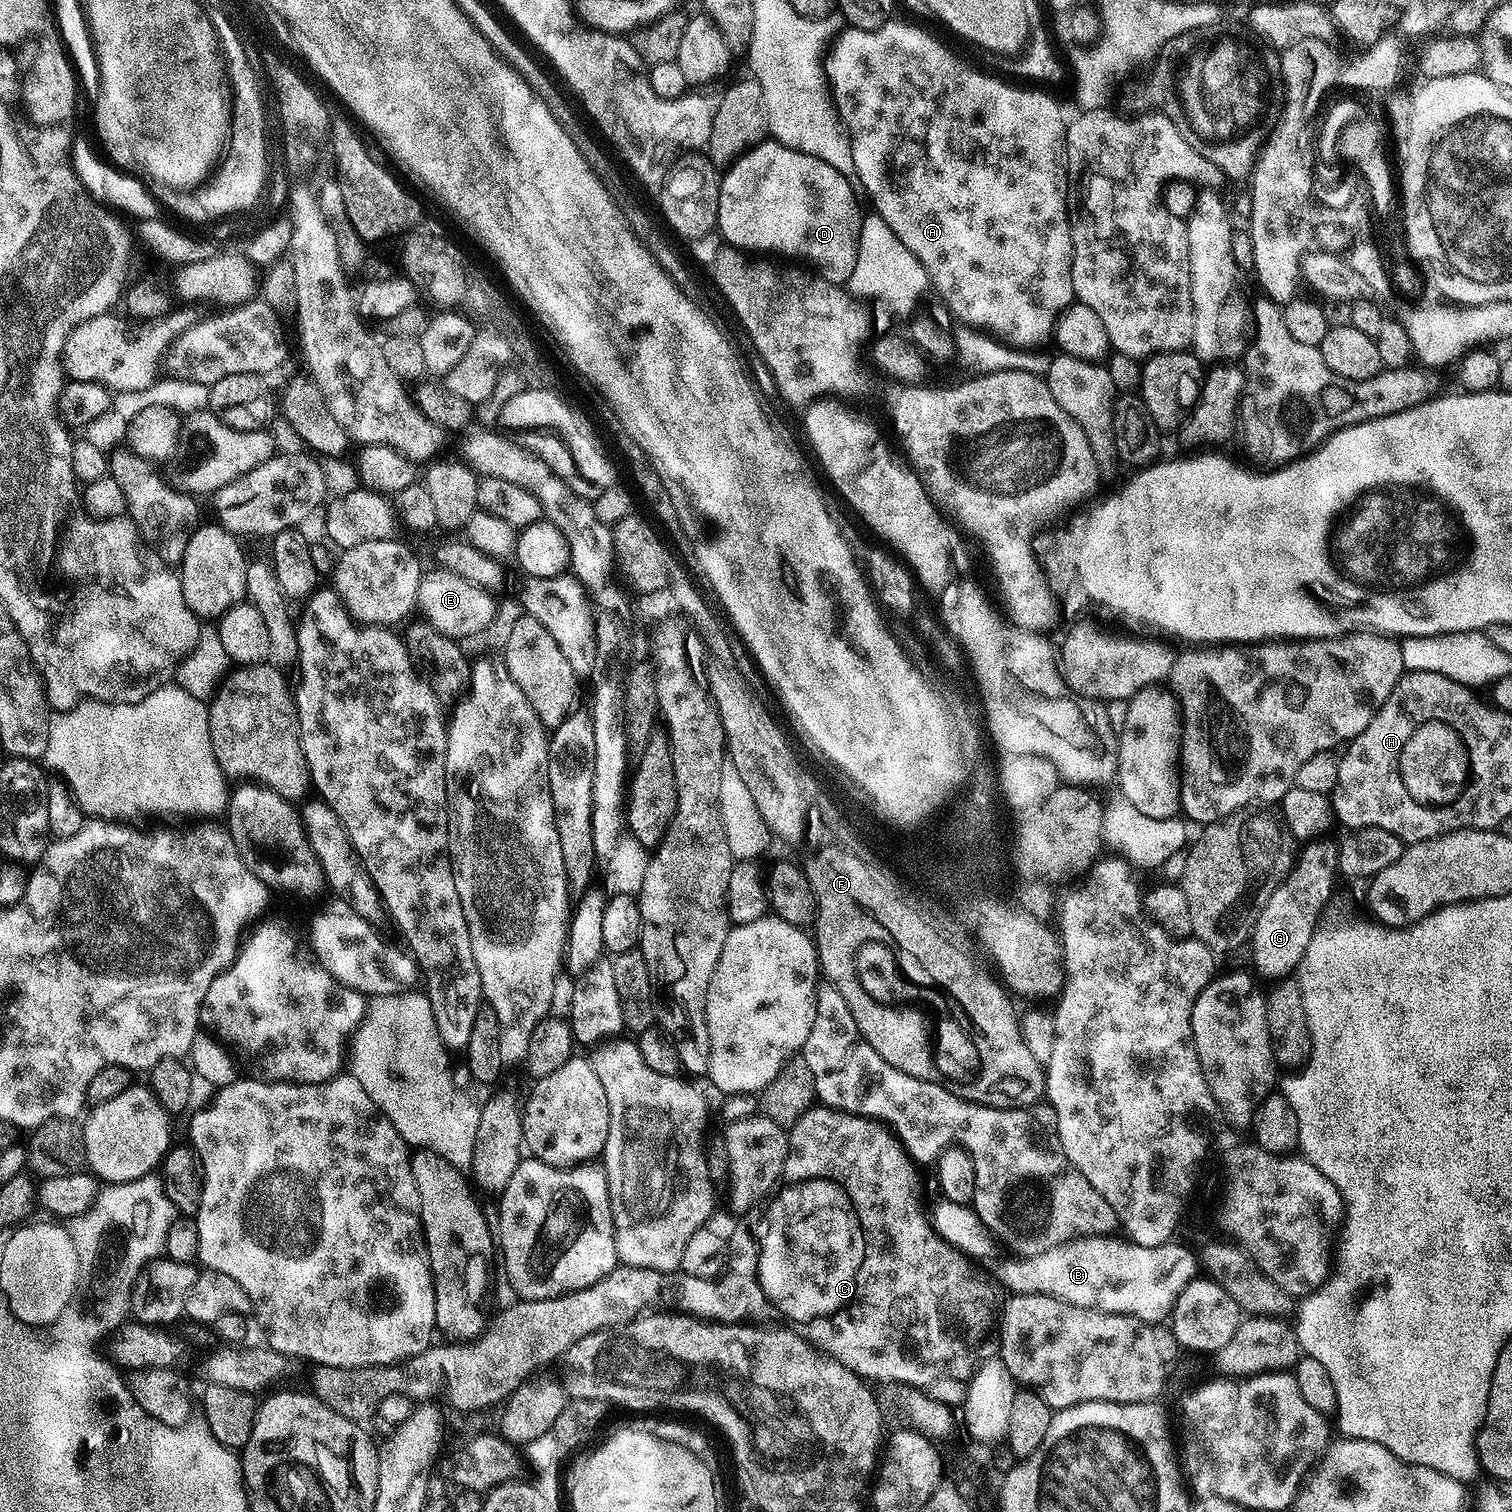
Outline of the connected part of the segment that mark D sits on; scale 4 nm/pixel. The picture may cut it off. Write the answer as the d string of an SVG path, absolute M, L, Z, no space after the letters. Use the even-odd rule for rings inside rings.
M771 138L727 165L725 176L719 177L720 197L716 227L725 245L743 250L748 254L777 252L780 256L797 256L817 264L825 280L847 282L854 274L854 262L858 262L860 221L862 211L856 201L853 184L834 166L813 156L802 154Z

